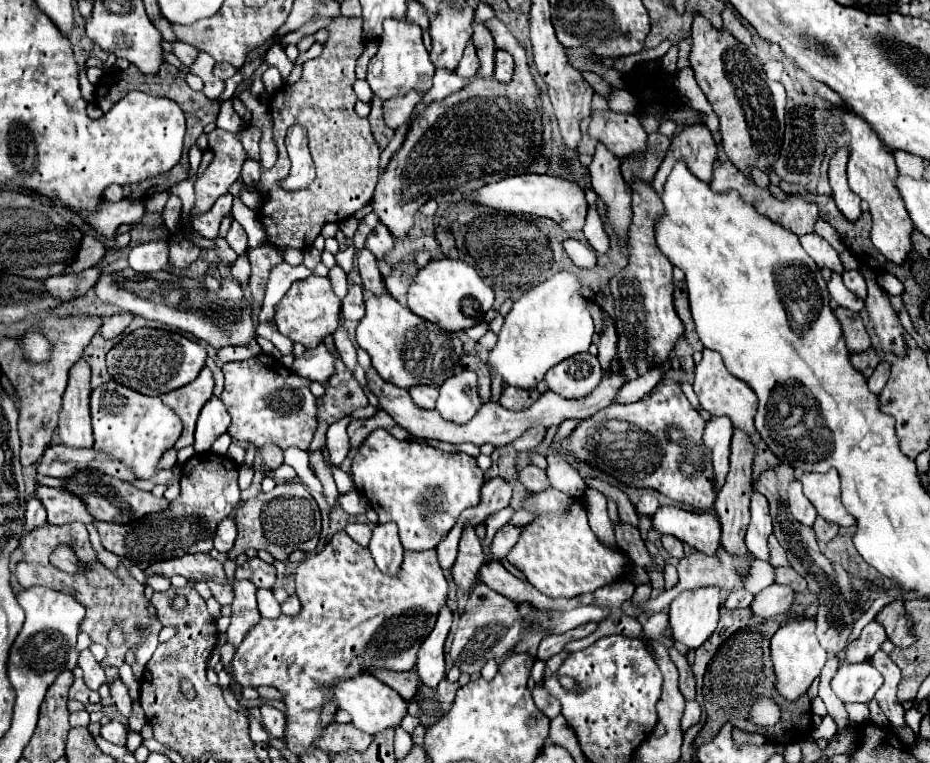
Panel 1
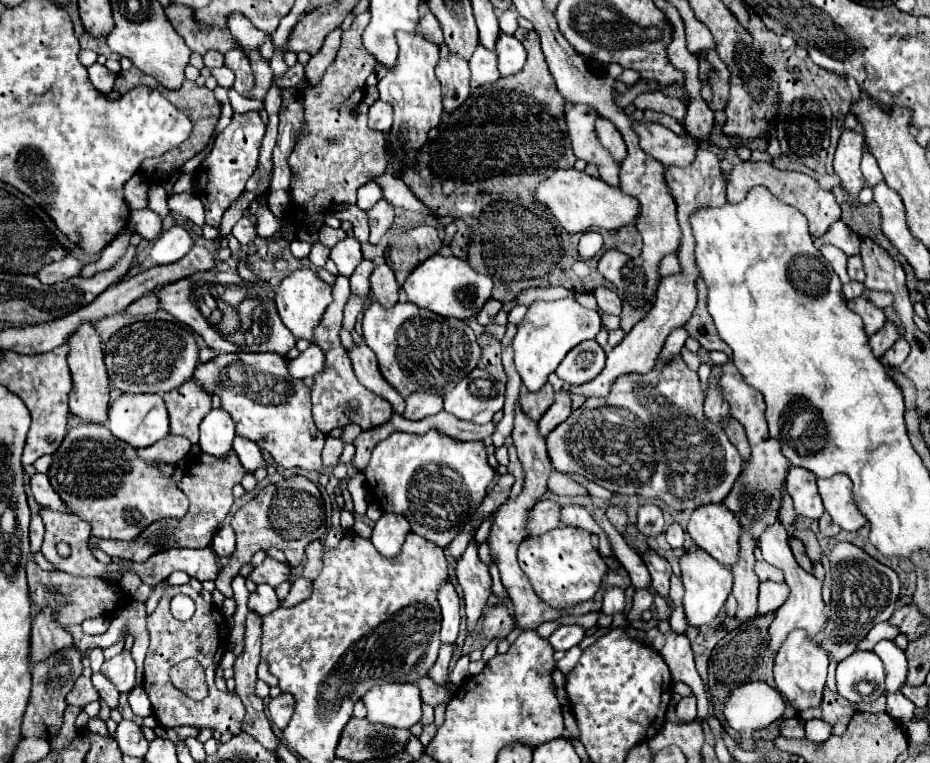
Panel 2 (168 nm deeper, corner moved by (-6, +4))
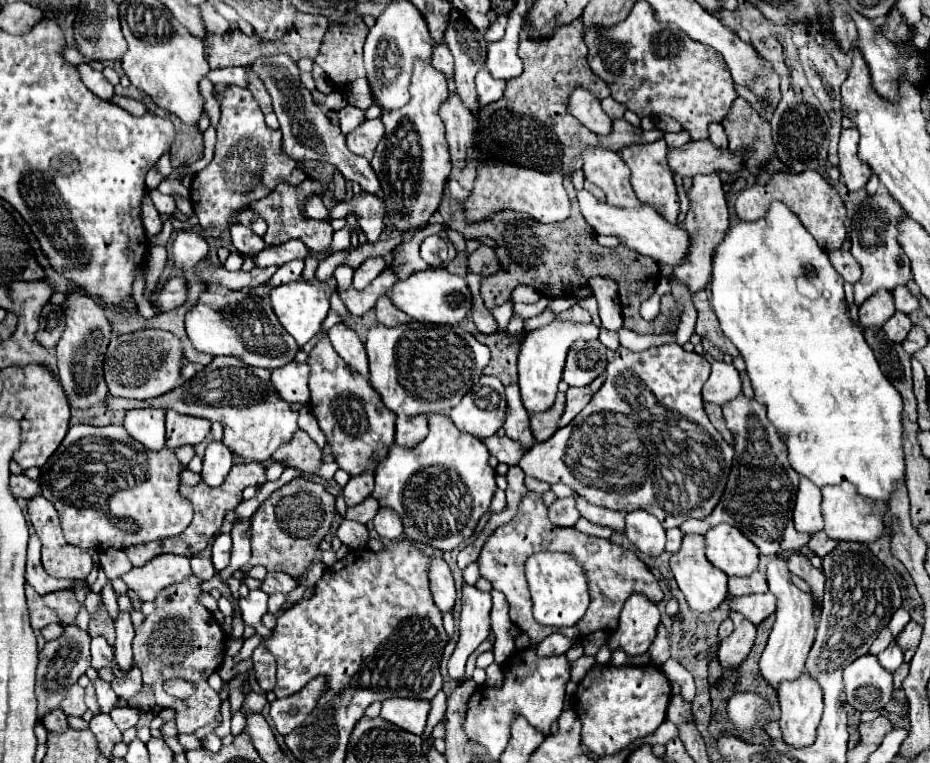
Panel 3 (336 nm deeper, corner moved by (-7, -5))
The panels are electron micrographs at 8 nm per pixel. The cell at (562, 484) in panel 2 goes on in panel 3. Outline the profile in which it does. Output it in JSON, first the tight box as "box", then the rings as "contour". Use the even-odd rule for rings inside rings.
{"box":[576,494,624,532],"contour":[[[578,494],[576,498],[576,510],[580,512],[580,516],[584,516],[586,520],[594,522],[594,524],[602,524],[602,526],[610,526],[616,532],[624,530],[624,512],[616,512],[616,510],[608,510],[602,506],[594,506],[588,500],[580,498]]]}

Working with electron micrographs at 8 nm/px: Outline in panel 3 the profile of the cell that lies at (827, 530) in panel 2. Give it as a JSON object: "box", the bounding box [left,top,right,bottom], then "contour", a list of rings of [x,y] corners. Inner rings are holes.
{"box":[808,530,838,558],"contour":[[[822,530],[822,532],[818,532],[818,534],[814,534],[814,536],[810,538],[808,548],[810,548],[812,552],[816,552],[820,558],[824,558],[828,552],[832,552],[832,550],[834,550],[834,546],[836,546],[836,544],[838,544],[838,540],[828,538],[828,536],[824,534],[824,530]]]}

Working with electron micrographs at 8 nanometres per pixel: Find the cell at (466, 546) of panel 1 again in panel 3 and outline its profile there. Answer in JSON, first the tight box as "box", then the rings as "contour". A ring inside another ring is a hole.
{"box":[448,584,492,680],"contour":[[[472,584],[462,588],[462,614],[460,614],[460,640],[448,662],[448,674],[454,680],[464,676],[468,656],[488,638],[490,634],[490,608],[492,596]]]}

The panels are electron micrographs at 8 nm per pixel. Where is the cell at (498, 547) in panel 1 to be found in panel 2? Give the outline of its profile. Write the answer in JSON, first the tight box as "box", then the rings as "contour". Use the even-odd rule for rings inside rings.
{"box":[527,499,561,535],"contour":[[[553,499],[539,501],[527,519],[529,535],[543,535],[561,525],[561,505]]]}

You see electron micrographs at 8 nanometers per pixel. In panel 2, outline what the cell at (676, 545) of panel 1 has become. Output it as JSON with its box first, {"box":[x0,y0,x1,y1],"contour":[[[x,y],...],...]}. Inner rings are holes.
{"box":[665,523,683,549],"contour":[[[671,523],[669,527],[667,527],[667,531],[665,531],[665,539],[667,539],[667,543],[671,545],[671,547],[679,547],[679,549],[683,549],[683,529],[681,529],[681,525],[679,523]]]}

